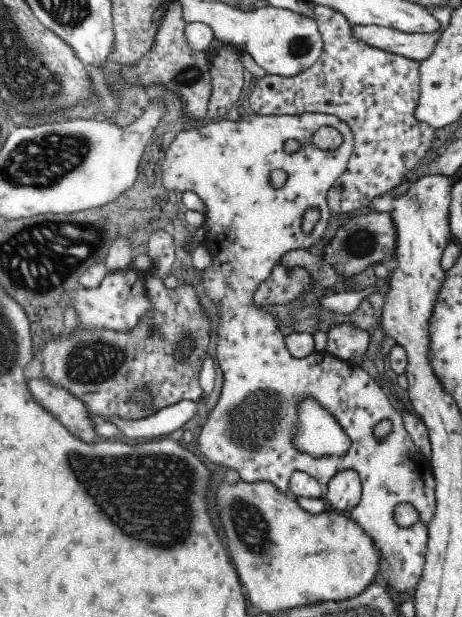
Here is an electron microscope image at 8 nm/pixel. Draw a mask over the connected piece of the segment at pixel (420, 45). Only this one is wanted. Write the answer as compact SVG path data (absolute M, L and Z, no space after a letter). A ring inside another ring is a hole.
M351 25L356 40L368 46L384 49L412 60L424 60L433 50L441 32L402 32L378 25Z

